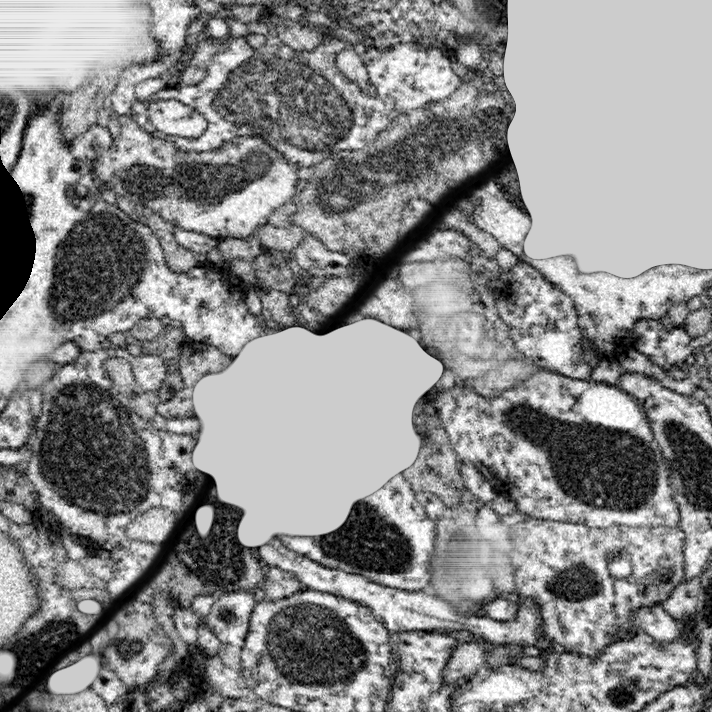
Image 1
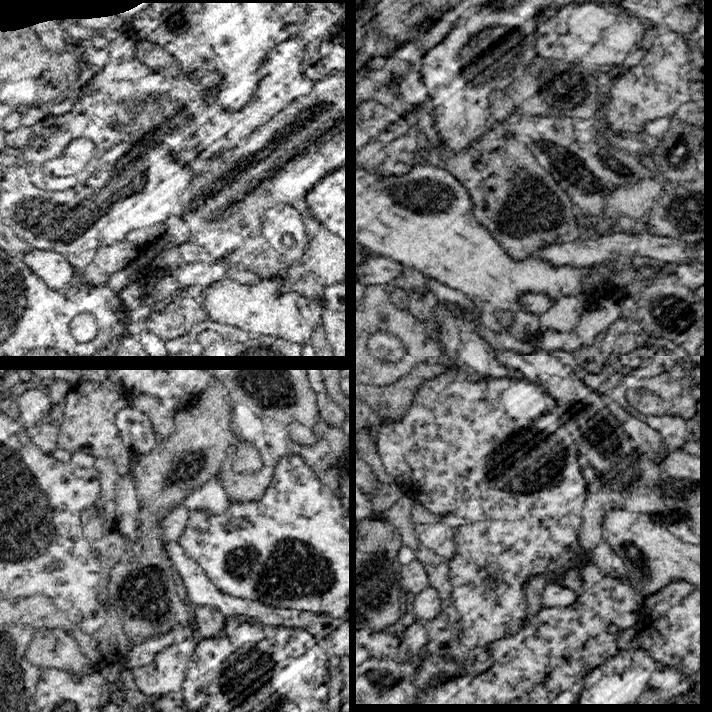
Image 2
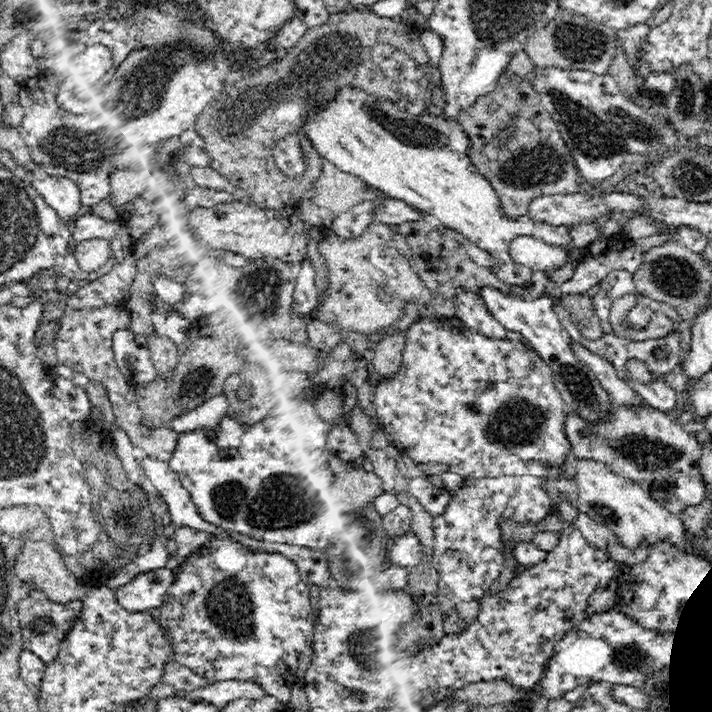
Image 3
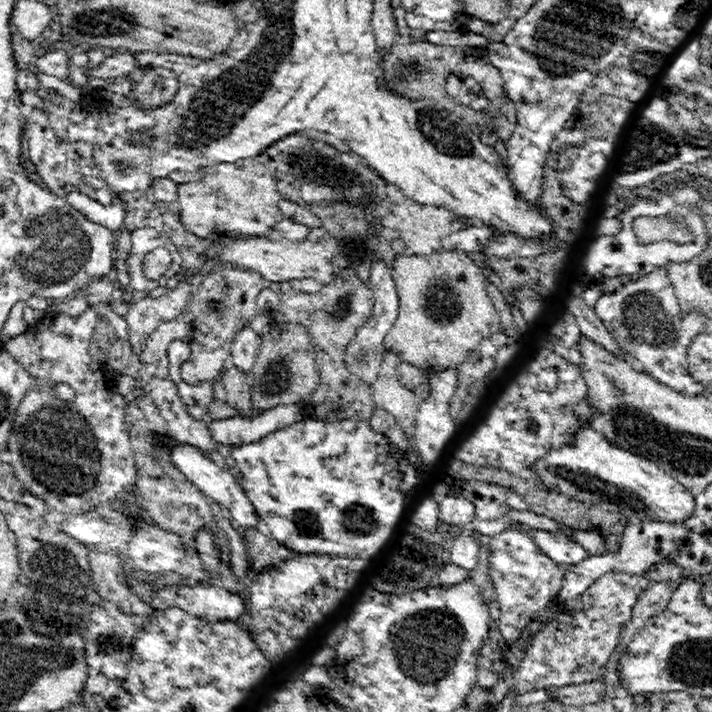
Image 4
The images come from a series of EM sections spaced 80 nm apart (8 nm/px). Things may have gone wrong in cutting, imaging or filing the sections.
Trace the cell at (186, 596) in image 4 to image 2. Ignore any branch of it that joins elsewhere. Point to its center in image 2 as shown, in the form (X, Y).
(167, 675)

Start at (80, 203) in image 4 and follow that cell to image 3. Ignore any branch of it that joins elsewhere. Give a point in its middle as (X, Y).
(65, 196)

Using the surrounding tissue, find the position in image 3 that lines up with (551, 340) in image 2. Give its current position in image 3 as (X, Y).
(548, 292)

